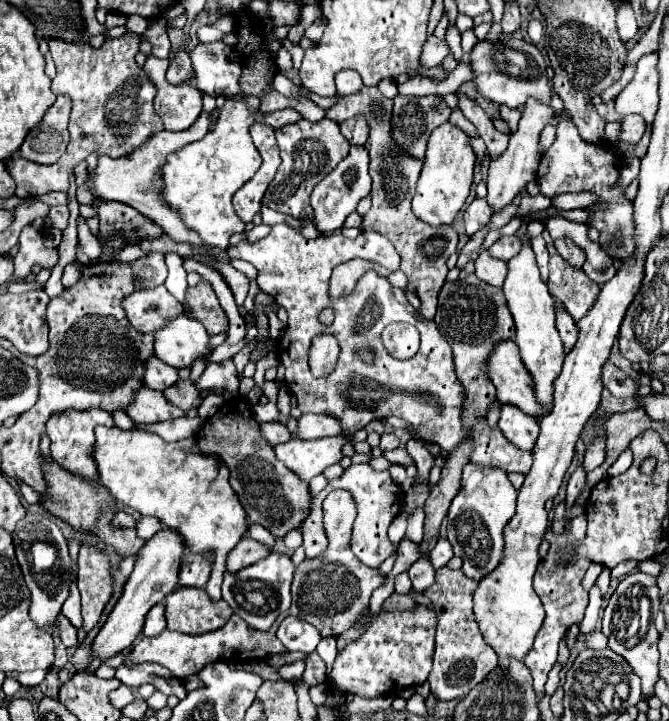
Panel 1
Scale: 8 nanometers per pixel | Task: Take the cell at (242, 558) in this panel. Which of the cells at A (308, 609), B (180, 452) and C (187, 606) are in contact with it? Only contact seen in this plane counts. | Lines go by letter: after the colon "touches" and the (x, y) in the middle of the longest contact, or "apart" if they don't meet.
A: apart
B: touches (230, 550)
C: apart

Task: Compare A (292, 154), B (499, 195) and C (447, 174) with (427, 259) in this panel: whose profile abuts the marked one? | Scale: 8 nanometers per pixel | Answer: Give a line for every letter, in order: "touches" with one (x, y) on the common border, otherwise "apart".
A: touches (332, 119)
B: apart
C: touches (411, 204)

